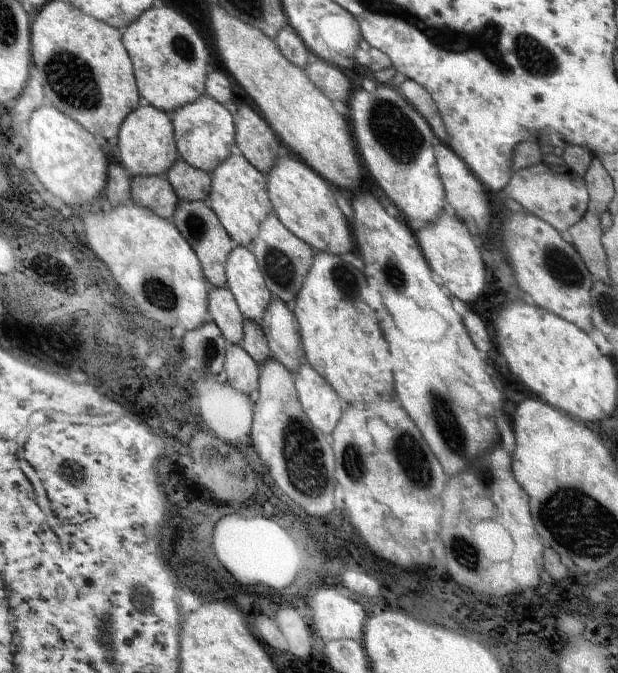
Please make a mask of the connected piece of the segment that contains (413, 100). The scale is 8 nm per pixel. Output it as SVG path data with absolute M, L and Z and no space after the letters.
M406 78L400 86L400 94L424 117L424 120L432 128L436 140L446 143L448 132L442 122L442 116L438 112L433 98L417 82Z

